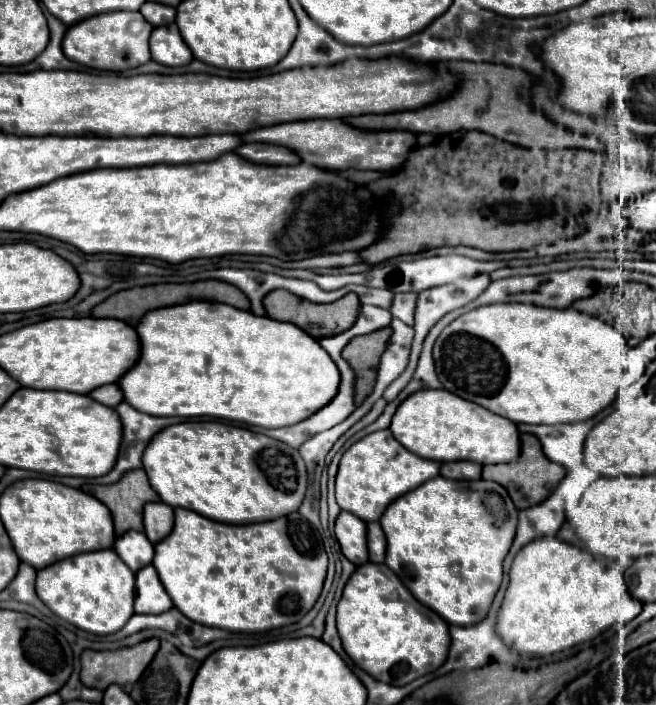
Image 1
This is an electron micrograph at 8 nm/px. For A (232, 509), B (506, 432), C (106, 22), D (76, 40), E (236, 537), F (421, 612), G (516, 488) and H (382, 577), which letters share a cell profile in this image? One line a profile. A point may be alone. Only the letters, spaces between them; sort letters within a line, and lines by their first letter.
A
B
C D
E
F H
G

